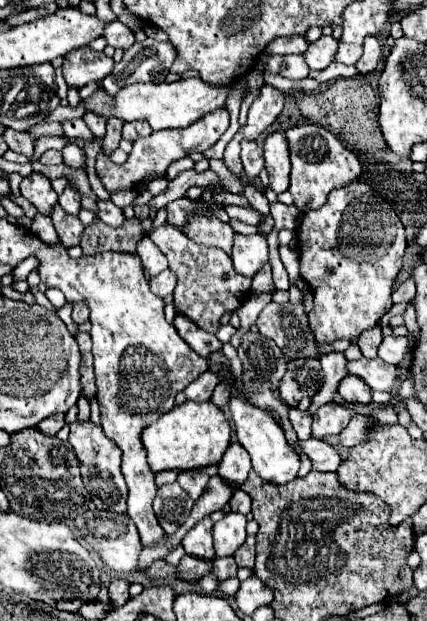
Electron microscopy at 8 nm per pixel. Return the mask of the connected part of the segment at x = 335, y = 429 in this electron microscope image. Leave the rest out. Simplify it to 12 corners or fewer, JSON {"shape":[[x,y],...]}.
{"shape":[[321,405],[313,417],[313,437],[339,435],[353,411]]}

